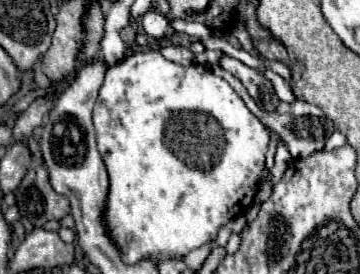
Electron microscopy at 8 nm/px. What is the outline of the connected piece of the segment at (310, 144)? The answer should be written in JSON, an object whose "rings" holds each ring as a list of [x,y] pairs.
{"rings":[[[213,64],[211,70],[213,70],[217,76],[225,78],[225,80],[235,88],[235,92],[243,98],[243,102],[247,104],[247,108],[265,124],[265,128],[271,130],[271,132],[275,132],[275,136],[285,142],[287,150],[291,152],[291,156],[293,156],[295,160],[297,160],[297,158],[307,158],[309,154],[313,154],[313,152],[317,152],[317,150],[323,150],[325,140],[333,134],[333,130],[335,130],[335,128],[333,128],[333,122],[331,122],[331,120],[321,112],[321,108],[317,108],[315,104],[309,104],[309,102],[303,102],[303,100],[279,102],[279,106],[277,106],[273,112],[265,112],[265,110],[261,110],[261,108],[255,104],[255,100],[247,94],[245,86],[243,86],[233,74],[229,74],[229,72],[225,72],[223,68],[219,68],[219,64]]]}

